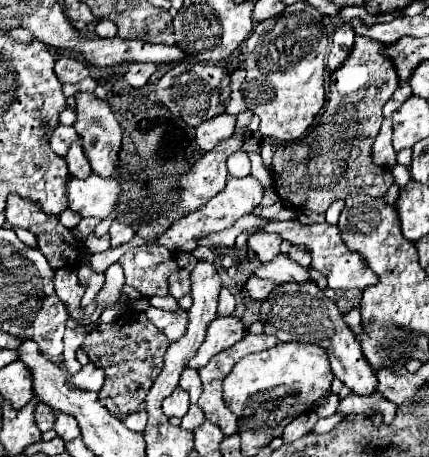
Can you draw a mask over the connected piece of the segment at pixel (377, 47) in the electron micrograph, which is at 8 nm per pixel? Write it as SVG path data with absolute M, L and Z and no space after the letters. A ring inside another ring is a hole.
M356 36L352 52L344 64L332 72L326 106L318 116L318 124L304 138L294 140L294 144L276 144L272 170L276 194L284 204L290 204L294 210L324 214L338 198L346 200L358 194L382 198L392 186L388 170L372 162L372 144L382 124L382 106L398 86L398 72L384 50L386 44ZM362 156L366 156L370 164L362 164Z

